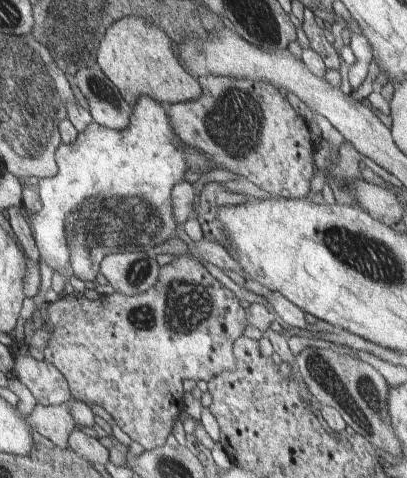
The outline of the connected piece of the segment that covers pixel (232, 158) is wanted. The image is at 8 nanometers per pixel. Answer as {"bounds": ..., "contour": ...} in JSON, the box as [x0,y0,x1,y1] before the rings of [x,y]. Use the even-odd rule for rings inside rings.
{"bounds":[166,76,317,198],"contour":[[[202,76],[203,97],[196,101],[171,104],[166,108],[170,125],[179,139],[194,148],[199,148],[209,158],[217,160],[233,173],[245,176],[256,186],[272,193],[274,197],[306,198],[313,192],[312,179],[317,171],[314,163],[312,131],[300,111],[289,103],[292,95],[278,90],[271,84],[253,80],[240,80],[225,76]]]}

